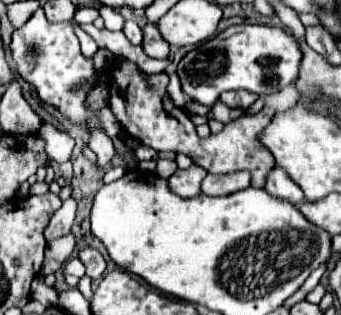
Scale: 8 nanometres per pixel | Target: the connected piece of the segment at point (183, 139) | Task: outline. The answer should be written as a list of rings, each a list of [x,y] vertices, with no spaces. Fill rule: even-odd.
[[[127,61],[127,71],[123,67],[111,71],[111,97],[109,107],[115,113],[121,127],[143,145],[155,149],[157,153],[183,153],[187,155],[195,165],[203,167],[207,173],[221,175],[221,173],[237,173],[237,171],[249,171],[251,173],[251,187],[265,187],[269,171],[275,167],[273,155],[259,145],[257,135],[267,127],[267,123],[273,119],[275,111],[265,107],[255,115],[245,115],[243,119],[237,119],[235,123],[227,123],[221,133],[209,135],[207,139],[201,139],[195,133],[195,125],[185,113],[185,109],[179,109],[171,103],[165,87],[167,87],[167,75],[149,75],[149,81],[143,79],[143,75],[137,71],[137,65]],[[149,83],[153,89],[149,91]]]

